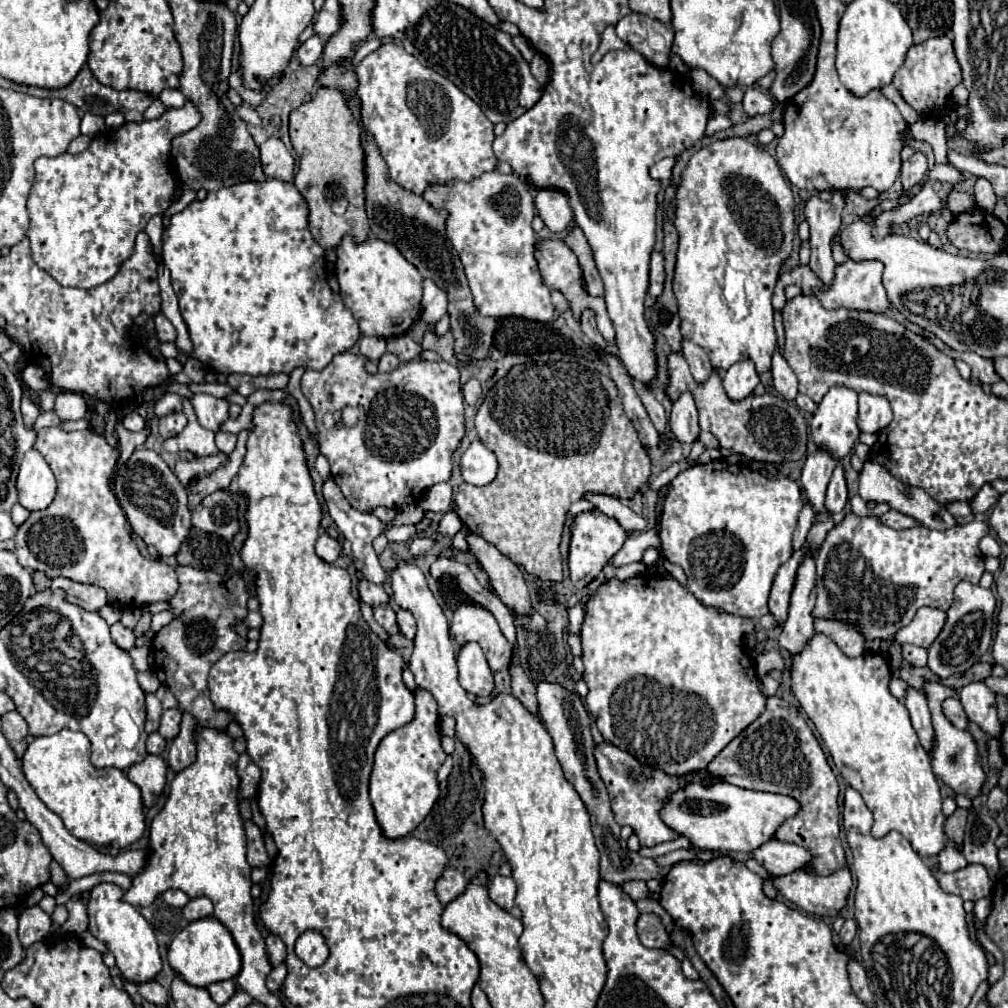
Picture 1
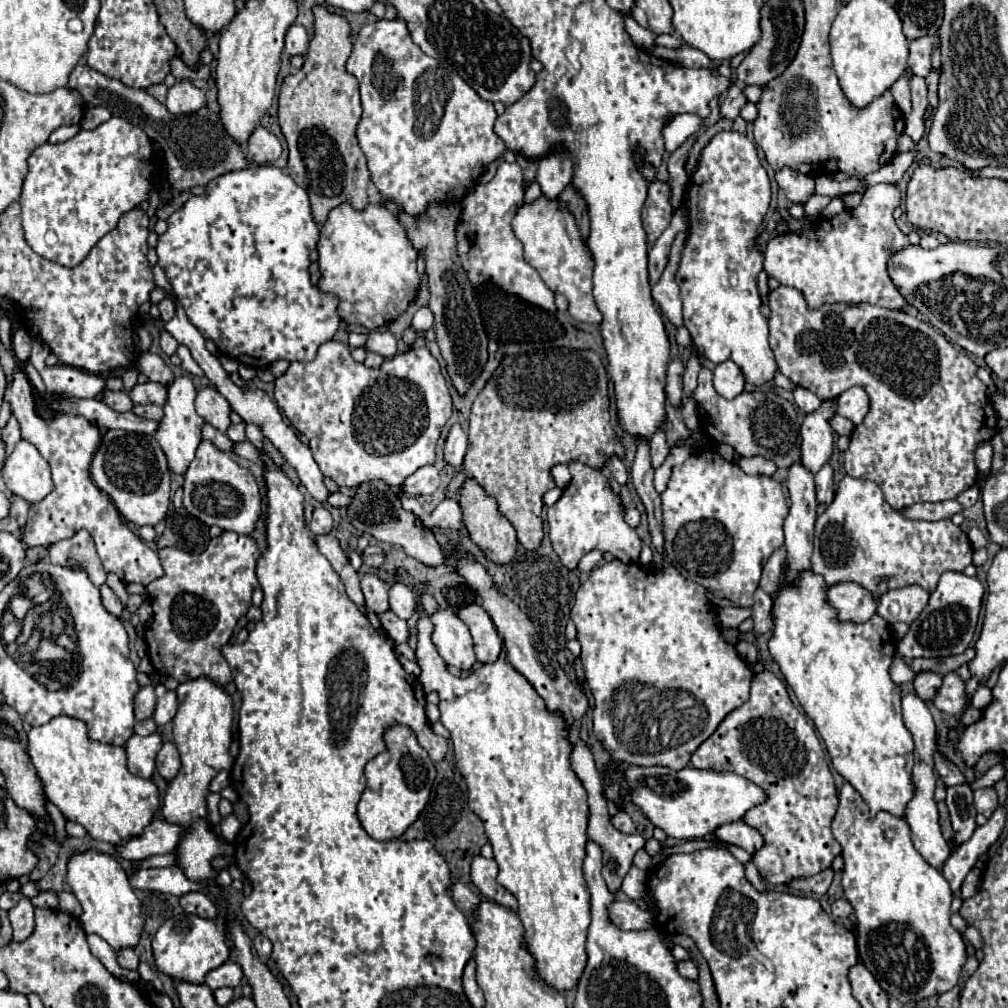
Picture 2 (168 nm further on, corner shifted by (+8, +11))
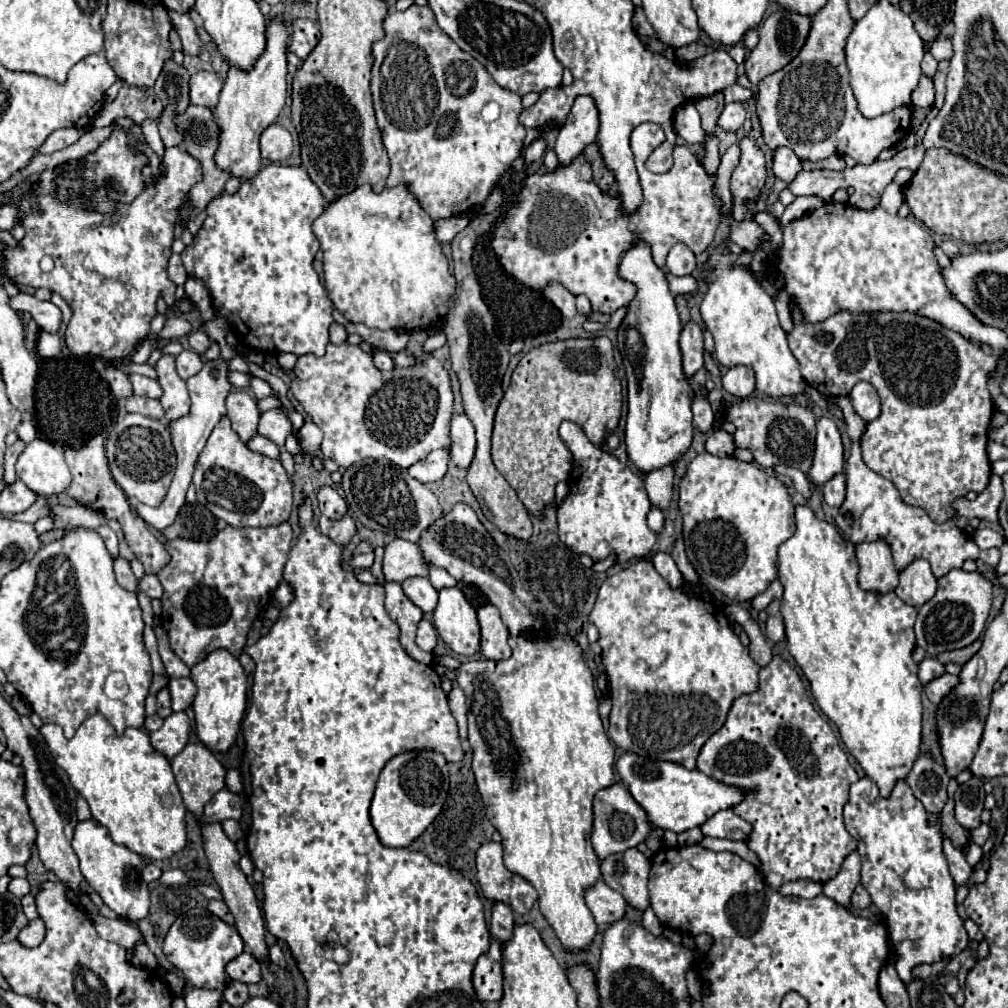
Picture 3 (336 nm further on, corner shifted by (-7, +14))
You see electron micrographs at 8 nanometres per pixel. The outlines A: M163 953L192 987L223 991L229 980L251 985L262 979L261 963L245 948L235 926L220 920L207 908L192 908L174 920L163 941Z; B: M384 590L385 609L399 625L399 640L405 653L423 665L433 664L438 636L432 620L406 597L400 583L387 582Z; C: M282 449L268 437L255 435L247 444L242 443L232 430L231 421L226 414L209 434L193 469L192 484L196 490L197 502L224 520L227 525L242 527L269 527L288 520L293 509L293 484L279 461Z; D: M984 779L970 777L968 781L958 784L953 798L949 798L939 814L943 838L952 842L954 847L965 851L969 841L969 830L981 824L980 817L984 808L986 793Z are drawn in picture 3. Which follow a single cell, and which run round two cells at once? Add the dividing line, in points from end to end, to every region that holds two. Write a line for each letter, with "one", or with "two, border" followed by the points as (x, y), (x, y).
A: two, border (246, 949), (224, 968), (229, 979)
B: two, border (426, 617), (417, 625), (414, 640), (423, 650), (432, 654)
C: two, border (246, 446), (261, 452), (265, 456), (278, 459)
D: two, border (953, 798), (955, 818), (968, 830)

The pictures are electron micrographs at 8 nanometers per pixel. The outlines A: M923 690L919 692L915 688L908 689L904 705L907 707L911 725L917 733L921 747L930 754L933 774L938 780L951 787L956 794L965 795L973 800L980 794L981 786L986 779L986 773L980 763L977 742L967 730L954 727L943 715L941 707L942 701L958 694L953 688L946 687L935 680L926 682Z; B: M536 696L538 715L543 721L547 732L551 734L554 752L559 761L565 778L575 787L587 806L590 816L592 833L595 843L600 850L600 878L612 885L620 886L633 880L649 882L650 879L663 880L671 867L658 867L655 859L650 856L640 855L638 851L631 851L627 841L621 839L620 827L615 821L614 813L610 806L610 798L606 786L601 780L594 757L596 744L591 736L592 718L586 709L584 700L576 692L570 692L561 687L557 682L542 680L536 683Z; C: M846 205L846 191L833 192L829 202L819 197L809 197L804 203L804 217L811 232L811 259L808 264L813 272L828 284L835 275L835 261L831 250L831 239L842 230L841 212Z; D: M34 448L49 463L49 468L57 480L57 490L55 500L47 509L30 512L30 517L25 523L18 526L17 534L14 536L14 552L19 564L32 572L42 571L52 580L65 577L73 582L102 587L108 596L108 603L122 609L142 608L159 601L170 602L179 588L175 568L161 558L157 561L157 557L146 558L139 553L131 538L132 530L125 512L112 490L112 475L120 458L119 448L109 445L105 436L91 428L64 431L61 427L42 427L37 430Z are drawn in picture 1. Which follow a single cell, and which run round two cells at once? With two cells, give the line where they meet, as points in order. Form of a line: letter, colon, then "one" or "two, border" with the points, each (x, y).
A: two, border (923, 691), (933, 730), (930, 753)
B: one
C: one
D: one

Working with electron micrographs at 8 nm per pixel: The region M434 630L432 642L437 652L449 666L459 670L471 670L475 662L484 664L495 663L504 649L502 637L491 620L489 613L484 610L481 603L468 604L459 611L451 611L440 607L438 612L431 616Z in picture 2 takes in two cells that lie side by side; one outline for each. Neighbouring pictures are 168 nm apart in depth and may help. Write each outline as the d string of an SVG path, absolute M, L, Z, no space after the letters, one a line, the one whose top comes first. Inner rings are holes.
M481 603L468 604L456 613L471 632L478 662L482 662L483 665L495 663L502 655L504 643L489 613L484 610Z
M440 607L439 611L431 616L431 620L435 627L432 642L439 656L449 666L463 671L471 670L478 661L473 637L469 628L457 617L456 611Z

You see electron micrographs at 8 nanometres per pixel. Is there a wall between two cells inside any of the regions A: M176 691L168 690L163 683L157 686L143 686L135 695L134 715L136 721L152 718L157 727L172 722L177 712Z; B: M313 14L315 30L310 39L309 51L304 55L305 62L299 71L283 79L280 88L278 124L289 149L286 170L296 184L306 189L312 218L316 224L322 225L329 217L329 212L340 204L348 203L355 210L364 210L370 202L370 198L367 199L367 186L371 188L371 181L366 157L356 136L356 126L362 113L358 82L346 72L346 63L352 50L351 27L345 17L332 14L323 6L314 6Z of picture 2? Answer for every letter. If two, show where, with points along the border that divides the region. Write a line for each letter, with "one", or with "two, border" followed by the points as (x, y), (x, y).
A: two, border (154, 687), (156, 701), (152, 717)
B: one

